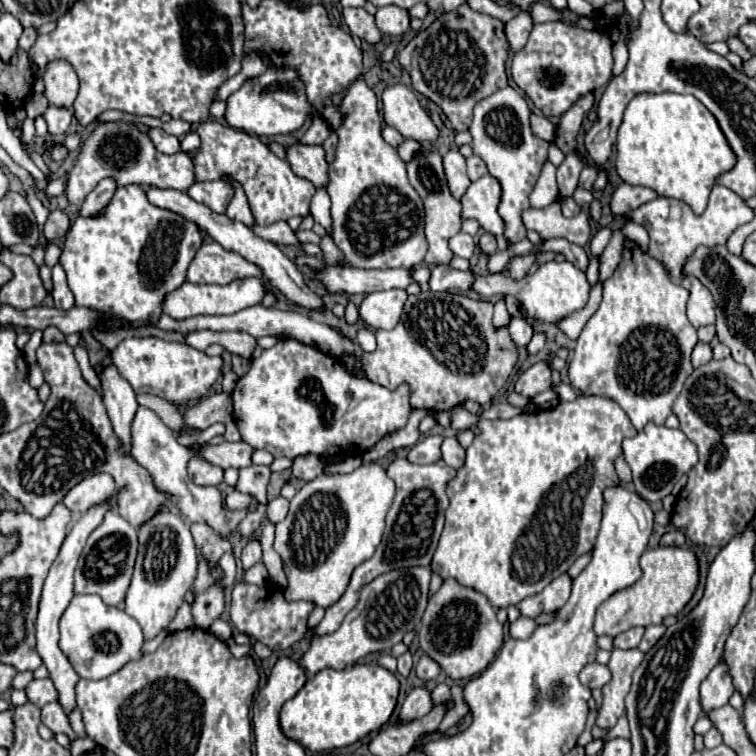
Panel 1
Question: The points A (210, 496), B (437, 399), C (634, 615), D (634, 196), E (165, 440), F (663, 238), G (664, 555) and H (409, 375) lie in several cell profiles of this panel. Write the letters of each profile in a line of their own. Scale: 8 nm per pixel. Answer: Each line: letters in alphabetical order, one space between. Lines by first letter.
A E
B H
C G
D
F

